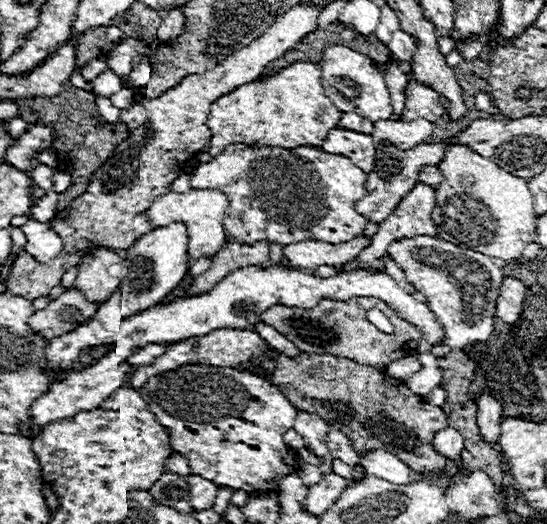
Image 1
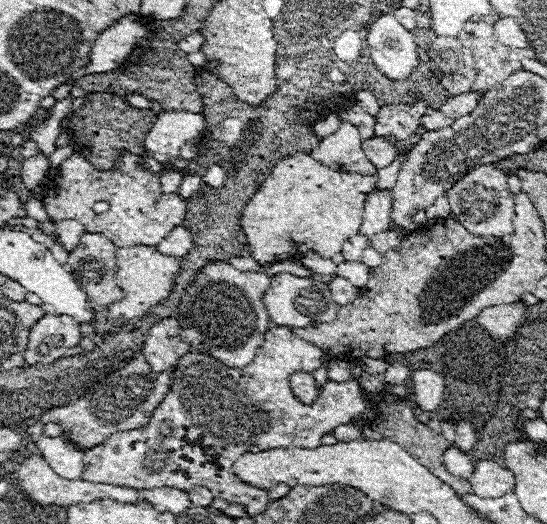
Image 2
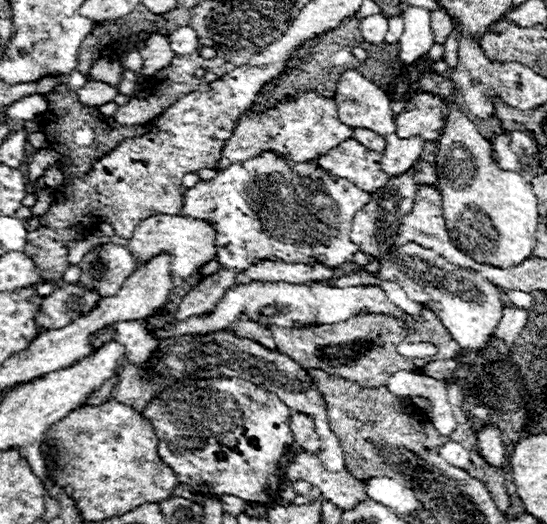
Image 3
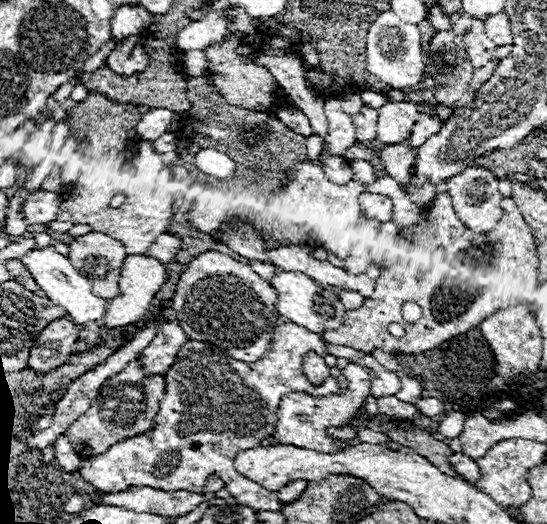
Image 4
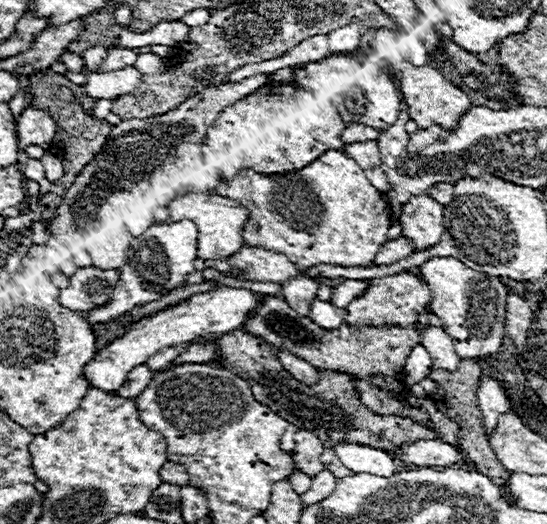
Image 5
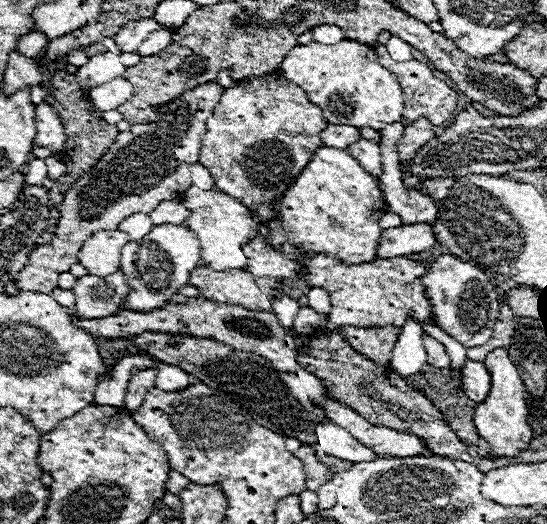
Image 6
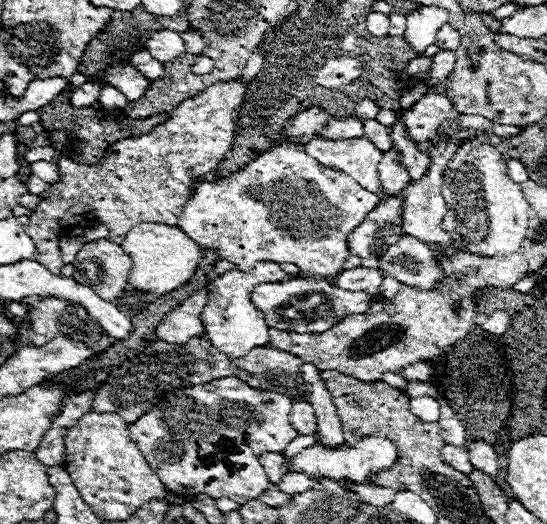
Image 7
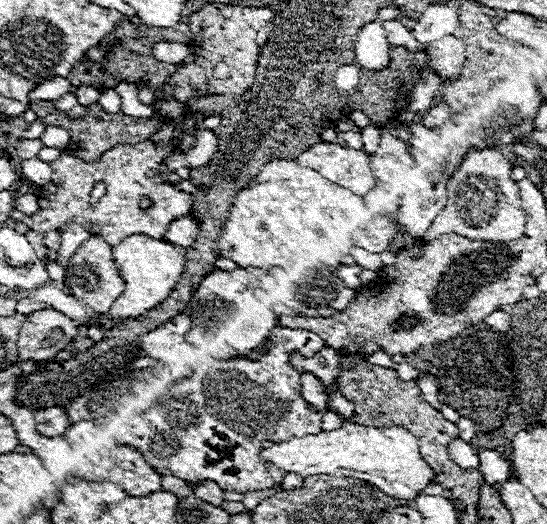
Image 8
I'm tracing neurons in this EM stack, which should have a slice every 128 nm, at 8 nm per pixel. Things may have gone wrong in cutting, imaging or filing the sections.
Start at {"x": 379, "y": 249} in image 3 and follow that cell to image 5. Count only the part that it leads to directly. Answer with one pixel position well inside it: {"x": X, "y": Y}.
{"x": 525, "y": 146}

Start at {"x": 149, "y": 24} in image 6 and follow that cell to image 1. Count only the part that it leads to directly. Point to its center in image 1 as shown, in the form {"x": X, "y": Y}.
{"x": 109, "y": 83}

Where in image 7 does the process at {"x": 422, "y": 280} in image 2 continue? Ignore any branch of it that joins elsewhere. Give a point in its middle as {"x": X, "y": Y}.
{"x": 417, "y": 325}

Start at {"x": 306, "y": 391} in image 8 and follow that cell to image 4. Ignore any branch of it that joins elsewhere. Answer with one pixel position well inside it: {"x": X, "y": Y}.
{"x": 315, "y": 369}

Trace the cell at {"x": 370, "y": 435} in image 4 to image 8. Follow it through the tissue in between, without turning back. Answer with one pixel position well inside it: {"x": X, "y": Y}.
{"x": 337, "y": 402}

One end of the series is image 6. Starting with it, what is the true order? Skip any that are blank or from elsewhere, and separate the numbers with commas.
6, 5, 1, 3, 7, 8, 2, 4

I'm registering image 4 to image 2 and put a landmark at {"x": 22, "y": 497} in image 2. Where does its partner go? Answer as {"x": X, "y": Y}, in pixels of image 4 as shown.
{"x": 30, "y": 506}

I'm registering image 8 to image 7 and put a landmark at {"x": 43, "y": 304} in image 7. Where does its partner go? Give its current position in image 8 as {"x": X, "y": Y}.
{"x": 36, "y": 311}

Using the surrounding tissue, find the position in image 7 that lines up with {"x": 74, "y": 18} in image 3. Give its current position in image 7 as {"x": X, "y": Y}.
{"x": 76, "y": 10}

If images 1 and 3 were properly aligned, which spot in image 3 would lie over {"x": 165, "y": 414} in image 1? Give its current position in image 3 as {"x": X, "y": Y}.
{"x": 170, "y": 427}

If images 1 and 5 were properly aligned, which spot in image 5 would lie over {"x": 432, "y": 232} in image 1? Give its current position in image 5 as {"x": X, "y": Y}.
{"x": 443, "y": 247}

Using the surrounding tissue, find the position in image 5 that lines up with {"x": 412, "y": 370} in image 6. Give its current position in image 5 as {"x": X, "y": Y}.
{"x": 423, "y": 377}

